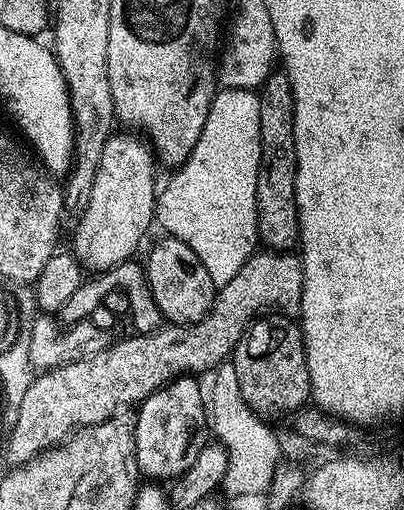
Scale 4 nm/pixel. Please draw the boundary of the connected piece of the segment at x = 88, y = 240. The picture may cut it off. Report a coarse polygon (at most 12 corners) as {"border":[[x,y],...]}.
{"border":[[113,132],[70,245],[85,270],[137,256],[156,216],[152,146]]}

